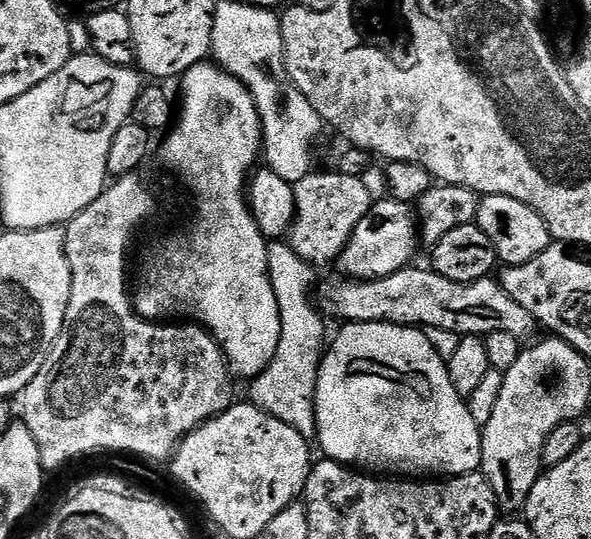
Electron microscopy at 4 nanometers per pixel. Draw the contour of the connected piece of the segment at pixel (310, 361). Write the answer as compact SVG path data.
M277 238L269 244L267 250L267 266L271 286L275 290L275 302L279 302L279 346L275 350L275 358L258 376L252 377L248 399L257 408L262 408L267 414L279 418L279 422L287 422L299 434L307 438L316 437L317 434L317 379L321 369L321 358L327 351L327 336L325 340L326 317L315 303L315 268L295 252L292 246L284 239Z

